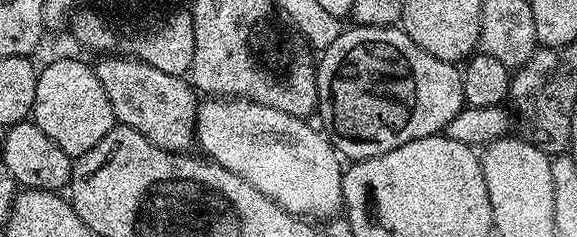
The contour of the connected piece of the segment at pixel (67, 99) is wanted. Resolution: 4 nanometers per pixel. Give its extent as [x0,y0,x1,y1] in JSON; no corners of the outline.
[30,59,117,157]

